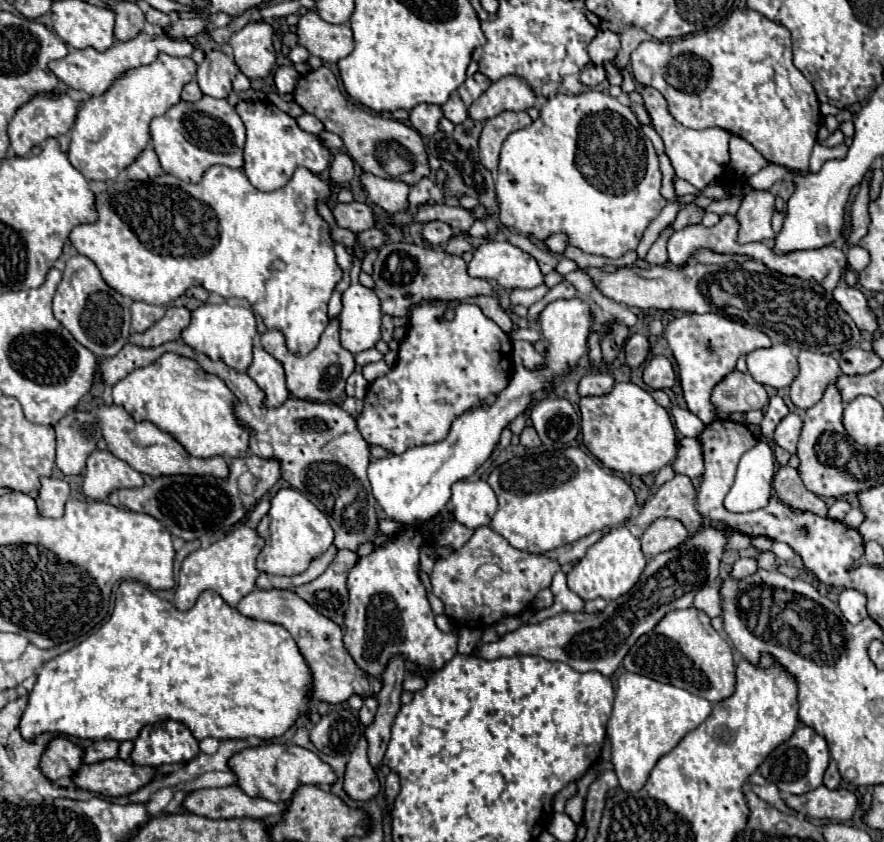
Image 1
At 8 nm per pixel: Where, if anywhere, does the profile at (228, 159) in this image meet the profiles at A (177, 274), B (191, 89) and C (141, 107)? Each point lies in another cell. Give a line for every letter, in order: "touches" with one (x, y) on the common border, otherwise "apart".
A: touches (203, 173)
B: touches (191, 102)
C: touches (159, 115)

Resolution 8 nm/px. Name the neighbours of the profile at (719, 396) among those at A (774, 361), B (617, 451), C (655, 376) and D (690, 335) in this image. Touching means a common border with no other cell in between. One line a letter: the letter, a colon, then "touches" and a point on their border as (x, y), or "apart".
A: touches (755, 380)
B: apart
C: apart
D: touches (711, 393)

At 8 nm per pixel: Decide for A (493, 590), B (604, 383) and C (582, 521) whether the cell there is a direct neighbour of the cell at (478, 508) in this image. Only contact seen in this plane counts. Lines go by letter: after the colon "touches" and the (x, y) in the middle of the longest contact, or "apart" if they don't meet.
A: touches (481, 526)
B: apart
C: touches (496, 499)

